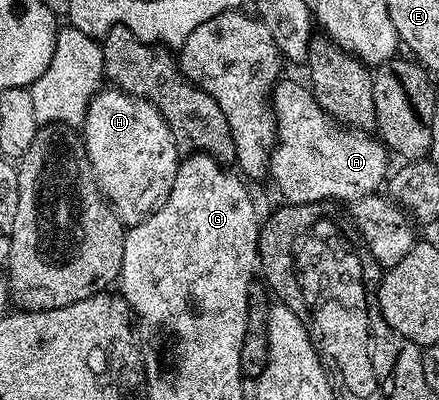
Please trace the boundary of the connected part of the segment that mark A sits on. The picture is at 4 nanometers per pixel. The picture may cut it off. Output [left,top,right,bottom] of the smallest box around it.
[268,80,390,205]

